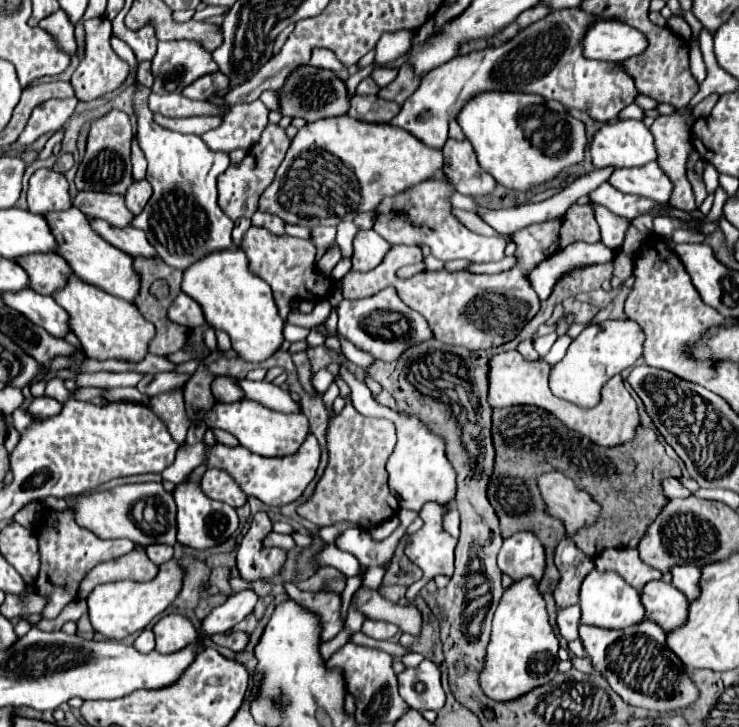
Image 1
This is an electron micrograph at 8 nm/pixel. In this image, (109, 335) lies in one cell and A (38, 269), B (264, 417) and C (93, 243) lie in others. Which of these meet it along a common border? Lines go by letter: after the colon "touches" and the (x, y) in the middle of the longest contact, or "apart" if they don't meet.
A: touches (63, 285)
B: apart
C: touches (102, 288)

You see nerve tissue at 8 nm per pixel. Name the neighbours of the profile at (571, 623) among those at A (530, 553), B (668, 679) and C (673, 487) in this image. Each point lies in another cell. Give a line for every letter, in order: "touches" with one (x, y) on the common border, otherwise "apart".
A: apart
B: touches (578, 630)
C: apart

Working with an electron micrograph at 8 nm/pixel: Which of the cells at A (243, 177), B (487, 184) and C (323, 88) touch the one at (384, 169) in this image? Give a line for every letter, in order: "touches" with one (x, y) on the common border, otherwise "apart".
A: touches (275, 174)
B: touches (443, 158)
C: touches (327, 116)

